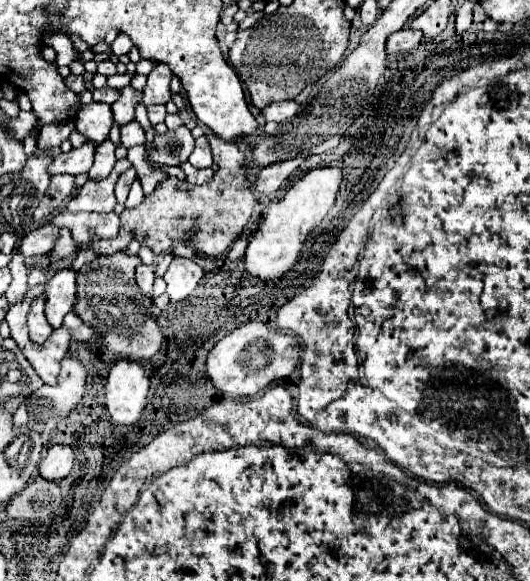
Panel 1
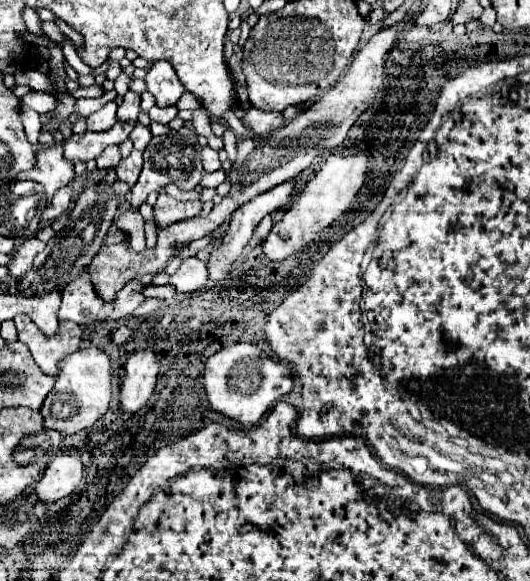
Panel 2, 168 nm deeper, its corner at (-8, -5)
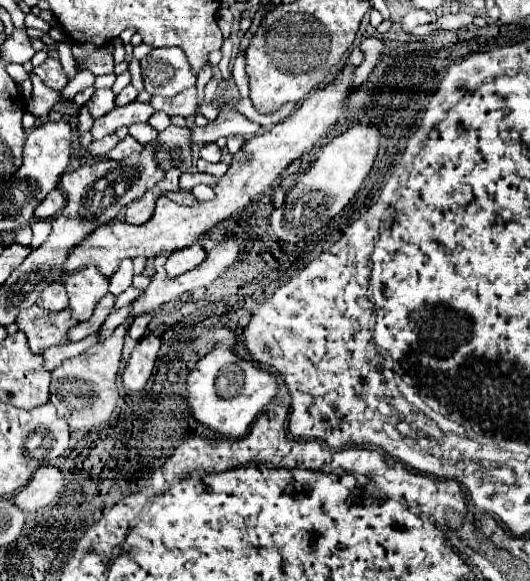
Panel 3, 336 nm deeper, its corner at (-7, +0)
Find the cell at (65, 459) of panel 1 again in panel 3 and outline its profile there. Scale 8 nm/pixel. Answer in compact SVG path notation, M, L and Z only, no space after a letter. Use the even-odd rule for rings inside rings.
M43 465L41 469L35 471L29 485L23 487L15 495L13 501L25 513L37 511L37 509L49 505L61 487L63 487L63 471L59 467L53 467L53 465Z

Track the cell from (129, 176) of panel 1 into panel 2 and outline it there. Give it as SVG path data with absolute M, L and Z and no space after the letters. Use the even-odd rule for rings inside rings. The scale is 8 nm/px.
M132 150L126 158L122 158L118 164L116 164L116 176L124 182L128 182L130 186L136 184L136 178L140 176L140 170L142 170L142 152L138 150Z

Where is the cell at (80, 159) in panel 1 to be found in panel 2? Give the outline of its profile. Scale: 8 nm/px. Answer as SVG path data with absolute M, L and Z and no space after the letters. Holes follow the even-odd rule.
M116 122L110 130L104 132L84 132L84 134L72 134L68 140L64 140L64 154L68 160L92 160L96 158L106 146L124 142L128 134L132 132L136 124L132 122Z

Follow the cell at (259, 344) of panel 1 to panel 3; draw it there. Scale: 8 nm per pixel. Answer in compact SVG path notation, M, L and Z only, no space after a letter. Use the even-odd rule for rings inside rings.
M223 347L207 353L187 377L187 401L193 417L225 437L245 435L251 423L275 399L277 391L279 383L273 373L261 369L255 361L237 355L235 349Z

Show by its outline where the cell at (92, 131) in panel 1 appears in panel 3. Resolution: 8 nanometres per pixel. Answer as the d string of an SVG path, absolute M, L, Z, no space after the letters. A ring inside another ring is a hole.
M97 89L95 95L87 103L87 109L89 109L93 119L107 115L113 107L115 107L115 95L111 89Z

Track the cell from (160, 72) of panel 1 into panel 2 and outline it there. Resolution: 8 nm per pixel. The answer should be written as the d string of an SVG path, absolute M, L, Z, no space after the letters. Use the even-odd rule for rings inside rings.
M168 60L154 62L148 68L144 82L148 86L148 92L154 94L156 106L160 106L160 108L174 106L180 100L180 96L186 92L186 88L178 80L178 76L176 76L176 72Z

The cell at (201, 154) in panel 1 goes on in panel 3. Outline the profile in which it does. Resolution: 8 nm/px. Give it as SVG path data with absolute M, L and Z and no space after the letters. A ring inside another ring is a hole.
M215 143L203 145L201 151L199 151L199 155L201 155L201 159L205 159L209 163L219 163L221 161L221 149Z

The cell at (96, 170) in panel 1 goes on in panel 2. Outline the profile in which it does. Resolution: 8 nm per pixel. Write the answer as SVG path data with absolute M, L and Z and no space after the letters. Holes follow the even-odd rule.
M108 146L100 156L96 156L96 164L100 170L108 170L114 168L120 162L120 150L118 146Z

